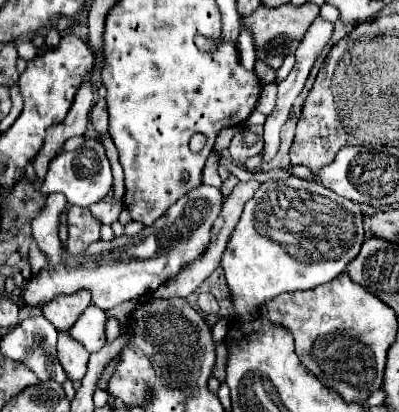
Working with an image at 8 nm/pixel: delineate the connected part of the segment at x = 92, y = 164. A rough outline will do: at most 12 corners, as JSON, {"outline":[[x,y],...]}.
{"outline":[[95,136],[49,164],[43,194],[91,206],[111,190],[111,166]]}

